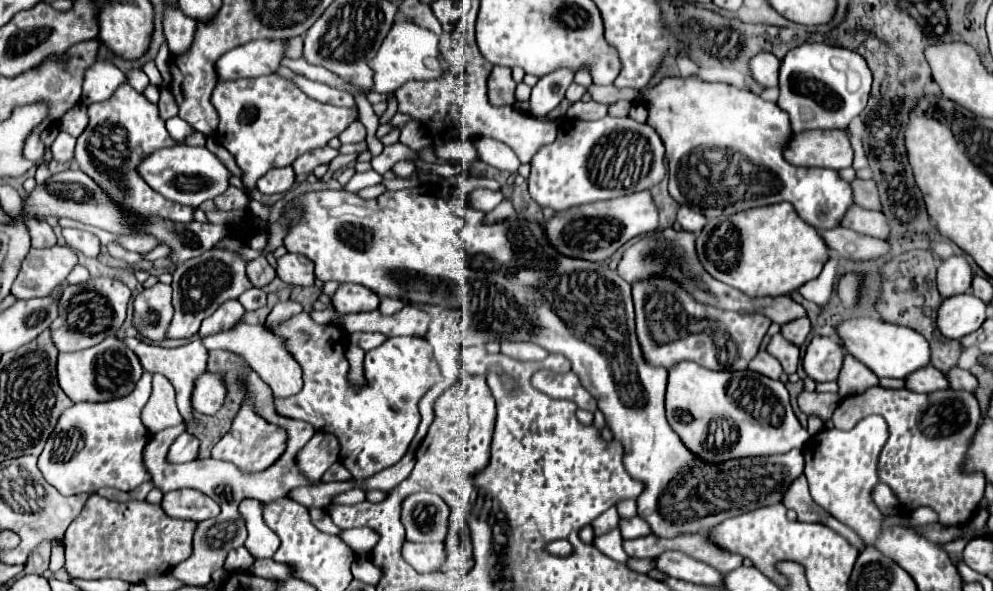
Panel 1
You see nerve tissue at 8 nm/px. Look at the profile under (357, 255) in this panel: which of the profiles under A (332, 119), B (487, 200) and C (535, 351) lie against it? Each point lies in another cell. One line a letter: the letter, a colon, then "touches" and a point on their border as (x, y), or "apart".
A: apart
B: touches (478, 209)
C: touches (527, 341)

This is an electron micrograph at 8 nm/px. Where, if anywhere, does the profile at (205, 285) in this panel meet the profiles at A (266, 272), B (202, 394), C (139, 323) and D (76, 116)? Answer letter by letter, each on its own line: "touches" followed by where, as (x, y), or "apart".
A: touches (247, 275)
B: apart
C: touches (173, 310)
D: apart

